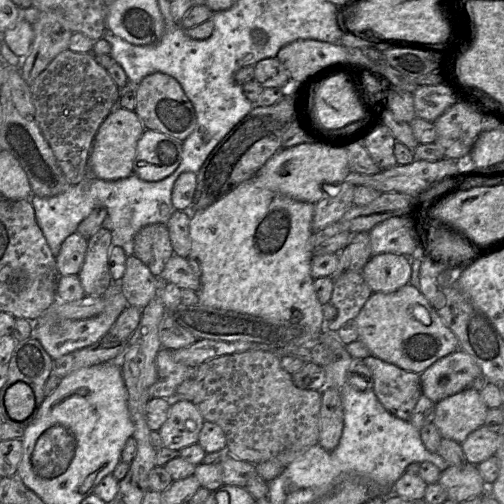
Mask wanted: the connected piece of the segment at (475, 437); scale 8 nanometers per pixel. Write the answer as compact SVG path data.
M481 426L461 443L467 462L478 465L495 455L499 445L499 433Z

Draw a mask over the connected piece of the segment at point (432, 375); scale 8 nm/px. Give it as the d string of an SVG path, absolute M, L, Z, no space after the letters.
M462 349L437 360L420 374L422 394L435 404L469 387L481 373L479 365Z

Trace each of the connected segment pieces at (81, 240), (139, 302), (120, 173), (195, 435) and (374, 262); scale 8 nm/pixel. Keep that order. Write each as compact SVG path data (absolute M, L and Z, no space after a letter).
M78 233L71 234L62 243L55 257L60 276L78 275L83 265L88 239Z
M127 256L126 269L119 284L130 306L143 309L157 294L159 286L155 277L139 259Z
M115 107L100 125L88 158L88 173L103 181L117 181L133 174L136 146L145 127L135 111Z
M171 401L167 420L159 430L163 447L180 451L198 443L204 422L204 418L193 402Z
M382 253L370 257L362 275L373 293L392 293L409 283L411 272L407 256Z

